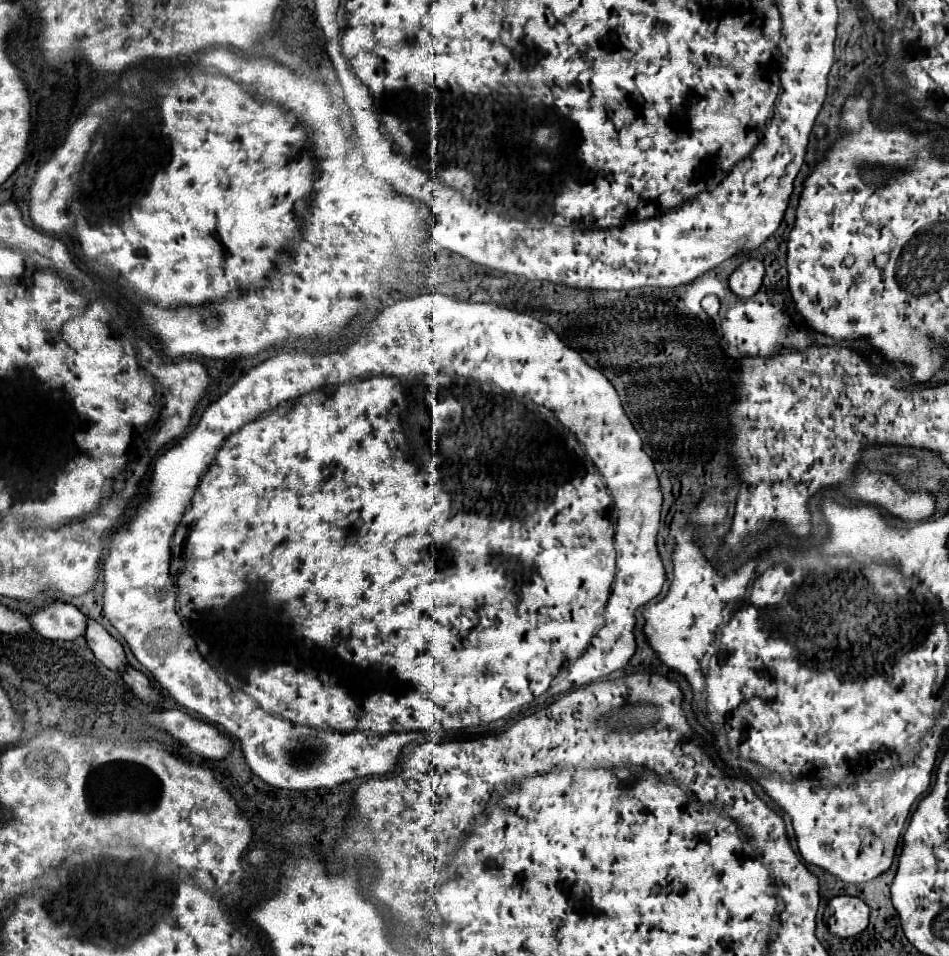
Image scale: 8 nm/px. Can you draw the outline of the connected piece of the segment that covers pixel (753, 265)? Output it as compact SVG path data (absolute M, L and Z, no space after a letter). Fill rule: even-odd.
M753 258L745 260L729 276L729 288L739 298L751 298L761 288L763 274L765 274L765 270L759 260L753 260Z

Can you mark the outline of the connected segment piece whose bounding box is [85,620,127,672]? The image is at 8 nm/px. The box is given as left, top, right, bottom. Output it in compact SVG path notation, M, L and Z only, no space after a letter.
M89 620L85 640L87 640L89 648L93 650L95 658L103 666L107 666L113 672L123 672L127 668L127 658L125 658L123 646L103 626Z

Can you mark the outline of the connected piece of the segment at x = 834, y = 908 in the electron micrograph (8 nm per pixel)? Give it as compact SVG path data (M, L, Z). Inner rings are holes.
M835 896L825 908L825 924L835 936L857 936L869 924L869 906L857 896Z

